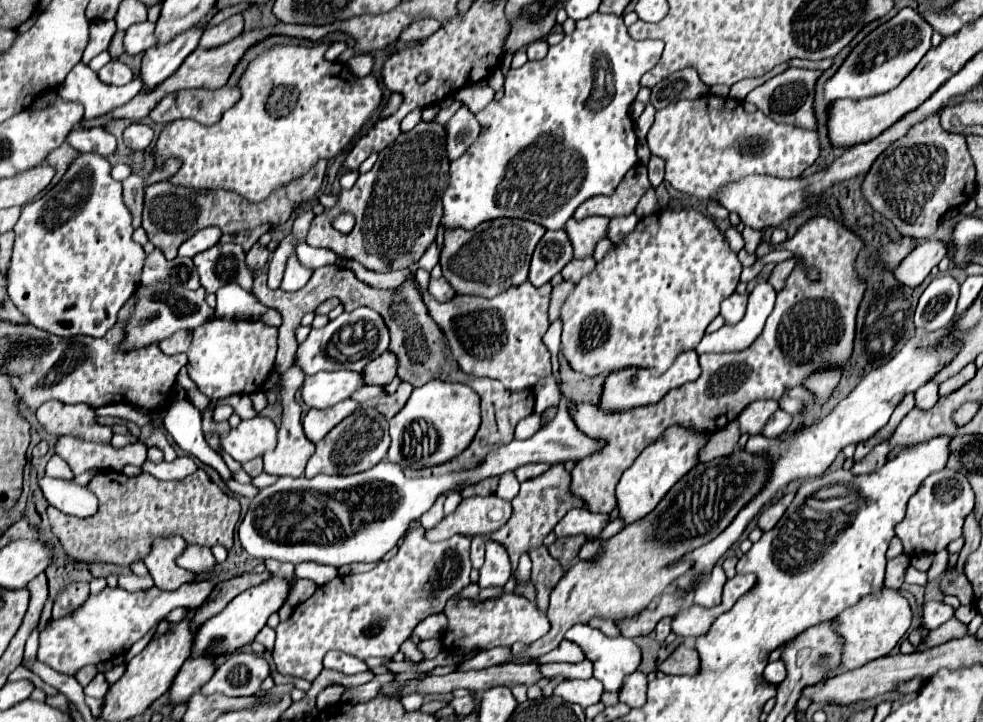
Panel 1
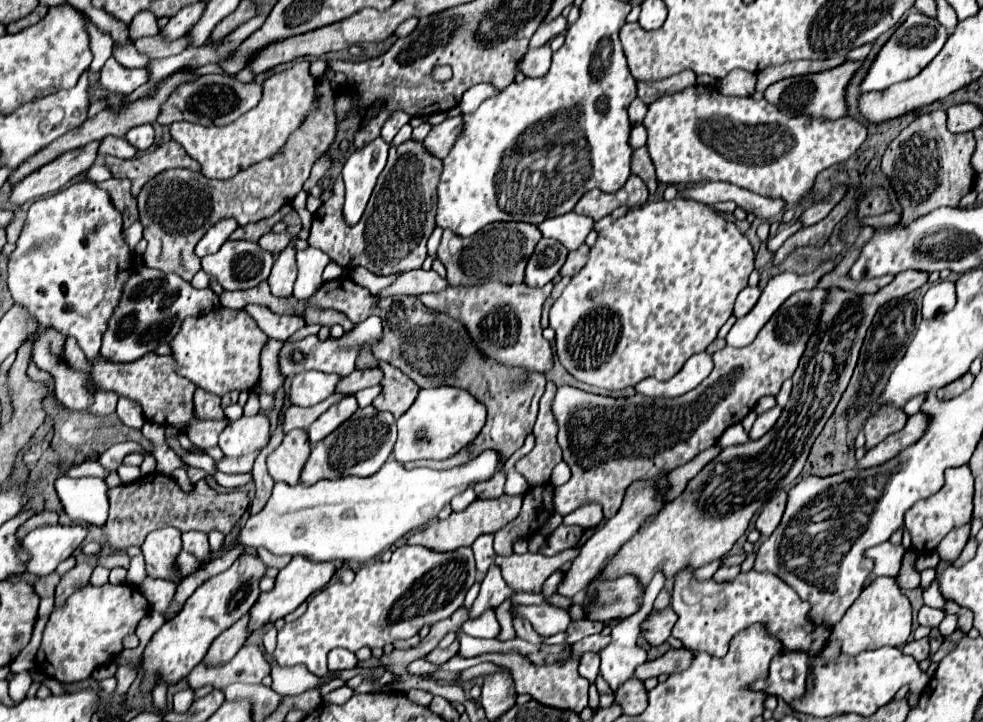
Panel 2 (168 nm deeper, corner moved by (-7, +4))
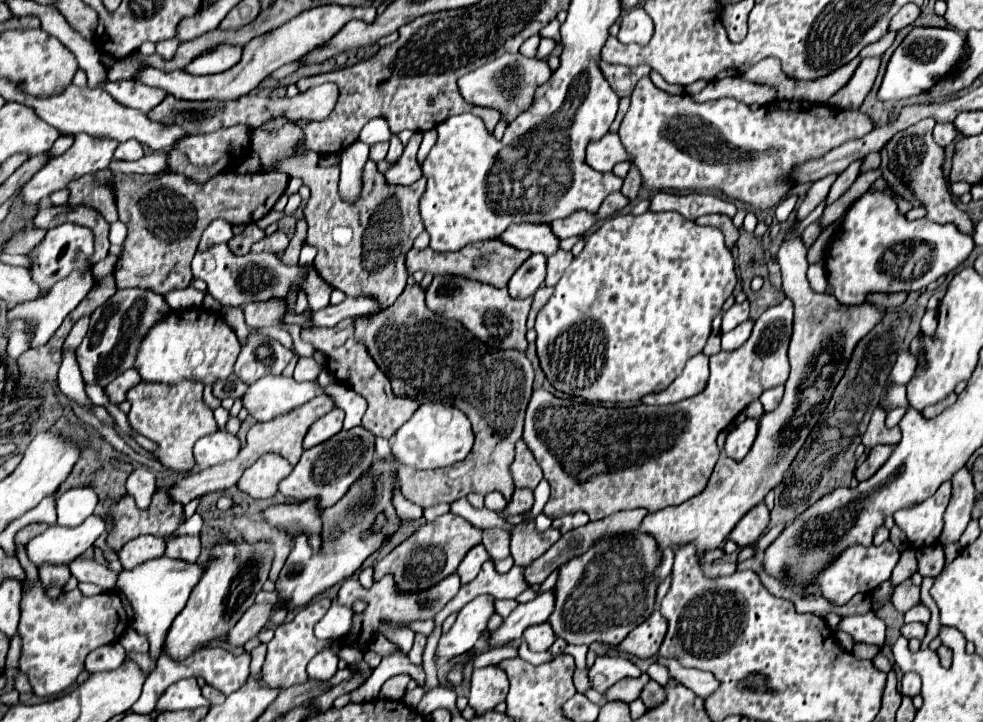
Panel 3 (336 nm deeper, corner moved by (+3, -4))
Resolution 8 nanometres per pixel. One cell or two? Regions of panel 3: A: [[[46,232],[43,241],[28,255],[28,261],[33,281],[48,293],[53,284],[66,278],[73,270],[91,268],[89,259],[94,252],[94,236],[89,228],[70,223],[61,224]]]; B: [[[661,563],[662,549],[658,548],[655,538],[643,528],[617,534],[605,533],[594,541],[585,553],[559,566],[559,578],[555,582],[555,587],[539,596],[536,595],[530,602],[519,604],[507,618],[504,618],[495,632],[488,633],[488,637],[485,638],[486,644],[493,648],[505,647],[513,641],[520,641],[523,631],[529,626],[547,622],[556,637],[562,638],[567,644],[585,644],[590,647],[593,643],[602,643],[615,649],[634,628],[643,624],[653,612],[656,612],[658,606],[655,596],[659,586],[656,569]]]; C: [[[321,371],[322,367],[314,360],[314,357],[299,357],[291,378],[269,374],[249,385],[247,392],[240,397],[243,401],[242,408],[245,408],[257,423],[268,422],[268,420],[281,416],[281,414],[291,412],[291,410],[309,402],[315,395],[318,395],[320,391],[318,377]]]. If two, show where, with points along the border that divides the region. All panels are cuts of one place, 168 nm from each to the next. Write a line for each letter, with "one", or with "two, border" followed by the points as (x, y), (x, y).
A: one
B: two, border (552, 588), (553, 608), (547, 621)
C: two, border (292, 376), (297, 381), (317, 381)

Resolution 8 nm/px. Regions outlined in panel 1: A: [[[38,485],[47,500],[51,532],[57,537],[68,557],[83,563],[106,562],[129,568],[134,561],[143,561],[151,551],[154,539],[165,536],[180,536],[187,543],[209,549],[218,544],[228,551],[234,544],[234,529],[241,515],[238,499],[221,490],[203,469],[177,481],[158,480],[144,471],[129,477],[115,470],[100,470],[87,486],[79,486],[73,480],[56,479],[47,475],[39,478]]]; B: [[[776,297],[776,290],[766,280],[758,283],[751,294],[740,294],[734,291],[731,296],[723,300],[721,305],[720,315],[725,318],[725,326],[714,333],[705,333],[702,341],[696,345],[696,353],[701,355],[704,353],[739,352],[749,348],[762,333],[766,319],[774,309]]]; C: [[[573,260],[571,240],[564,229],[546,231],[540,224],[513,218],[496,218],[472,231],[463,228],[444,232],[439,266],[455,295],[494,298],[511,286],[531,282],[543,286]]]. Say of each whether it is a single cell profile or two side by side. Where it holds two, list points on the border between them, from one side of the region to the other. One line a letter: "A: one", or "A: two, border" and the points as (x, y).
A: two, border (87, 486), (98, 503), (97, 511), (91, 516), (67, 515), (48, 505)
B: two, border (749, 294), (743, 315), (735, 323), (725, 325)
C: two, border (547, 231), (537, 241), (531, 253), (527, 281)

